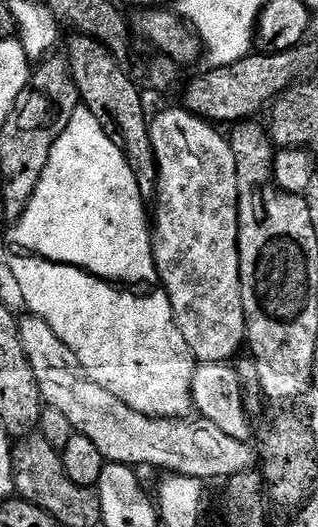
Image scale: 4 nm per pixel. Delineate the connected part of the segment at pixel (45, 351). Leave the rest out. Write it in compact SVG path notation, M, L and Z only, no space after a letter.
M27 314L24 317L19 320L19 337L25 356L29 358L29 364L33 366L33 374L37 378L37 386L39 393L43 395L44 405L61 410L65 417L69 418L74 431L80 436L89 438L97 446L97 450L101 450L104 461L132 466L148 464L151 468L164 468L164 473L188 476L200 482L226 481L232 476L248 471L254 465L251 463L256 463L257 456L253 448L251 452L250 443L231 438L209 420L202 418L160 420L158 416L146 416L140 412L134 412L132 408L125 406L125 402L109 394L109 390L97 386L97 382L87 377L87 372L81 366L81 362L77 362L73 350L69 350L69 346L65 346L65 342L61 342L61 338L53 334L49 322L45 322L40 316Z

